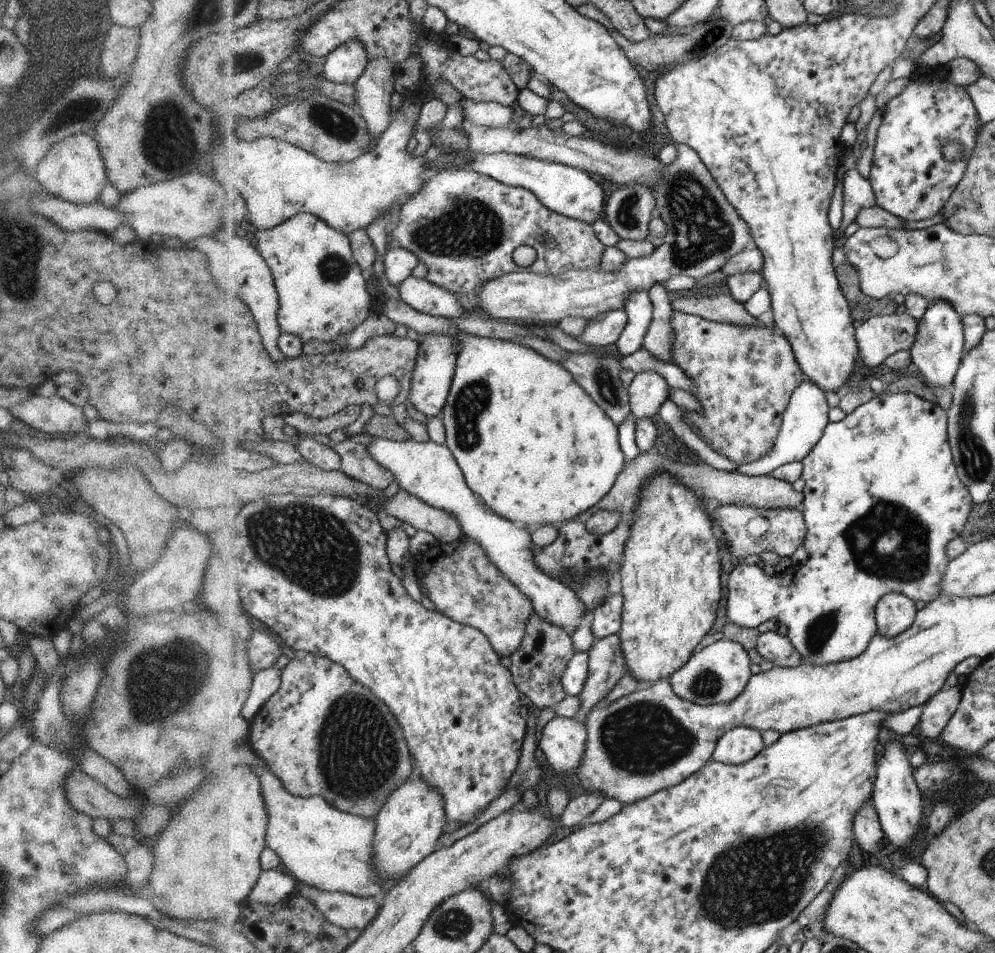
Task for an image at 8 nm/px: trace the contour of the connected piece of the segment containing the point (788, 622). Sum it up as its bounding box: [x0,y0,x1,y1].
[726,390,976,666]

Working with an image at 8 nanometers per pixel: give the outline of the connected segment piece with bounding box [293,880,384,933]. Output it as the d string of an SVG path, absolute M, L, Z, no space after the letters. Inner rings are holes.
M297 880L293 893L307 896L338 927L365 931L379 916L384 901L366 898L340 891L318 890L302 880Z

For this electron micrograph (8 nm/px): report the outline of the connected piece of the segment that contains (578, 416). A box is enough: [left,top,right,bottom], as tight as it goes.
[444,332,624,529]

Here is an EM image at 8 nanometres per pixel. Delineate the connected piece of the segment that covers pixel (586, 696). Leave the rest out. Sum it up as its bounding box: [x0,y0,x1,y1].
[575,633,627,721]

